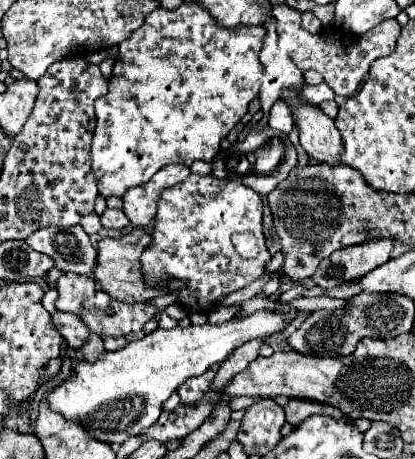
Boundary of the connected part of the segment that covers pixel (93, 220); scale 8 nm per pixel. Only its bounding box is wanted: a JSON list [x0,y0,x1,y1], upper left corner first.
[80,214,102,234]

